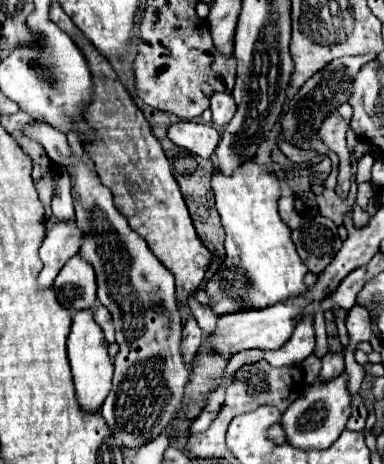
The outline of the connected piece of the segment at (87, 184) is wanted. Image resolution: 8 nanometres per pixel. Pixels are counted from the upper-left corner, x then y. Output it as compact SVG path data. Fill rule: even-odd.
M34 124L26 126L24 134L38 140L48 158L64 166L72 176L72 196L74 196L74 208L76 208L76 224L84 234L80 256L86 258L94 270L98 280L98 300L102 306L106 306L112 314L114 326L116 326L116 342L120 346L118 356L114 358L114 378L112 388L102 404L102 416L108 422L108 428L114 432L114 438L120 438L120 442L126 448L140 448L154 440L170 420L174 420L178 408L182 406L184 388L188 384L190 370L186 368L182 354L180 354L180 342L182 342L182 322L178 312L178 302L174 296L174 276L162 266L162 262L150 252L148 244L128 226L128 220L114 208L112 192L100 182L100 178L88 168L88 164L82 158L76 158L68 146L66 134L60 130L54 130L46 124Z

